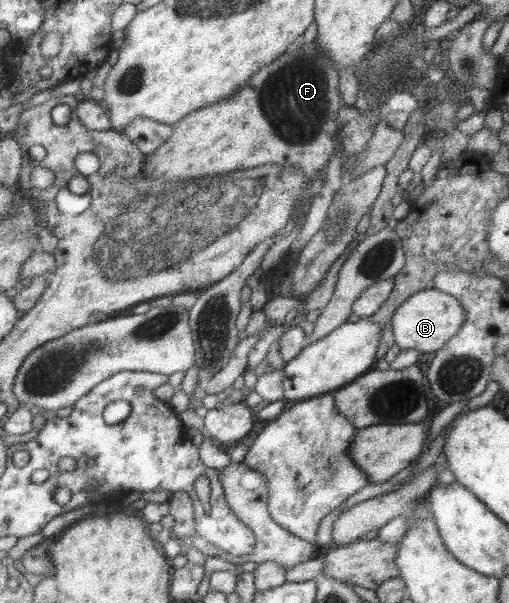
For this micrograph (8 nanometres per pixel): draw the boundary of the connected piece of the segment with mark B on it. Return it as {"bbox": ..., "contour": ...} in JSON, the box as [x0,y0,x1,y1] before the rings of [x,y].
{"bbox":[391,287,465,353],"contour":[[[434,287],[411,294],[396,308],[391,318],[394,342],[399,349],[413,348],[419,353],[434,352],[459,331],[465,319],[464,309],[457,298],[444,294]]]}

